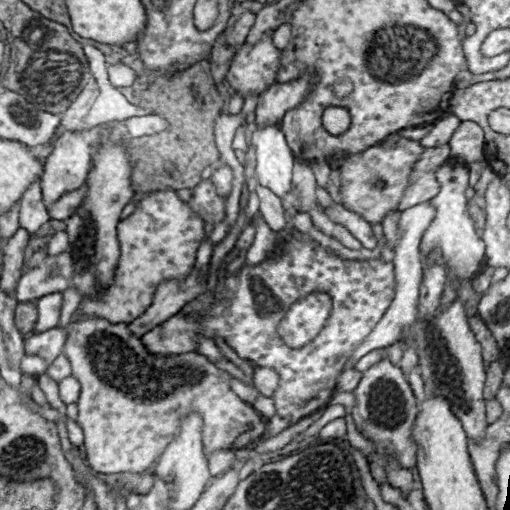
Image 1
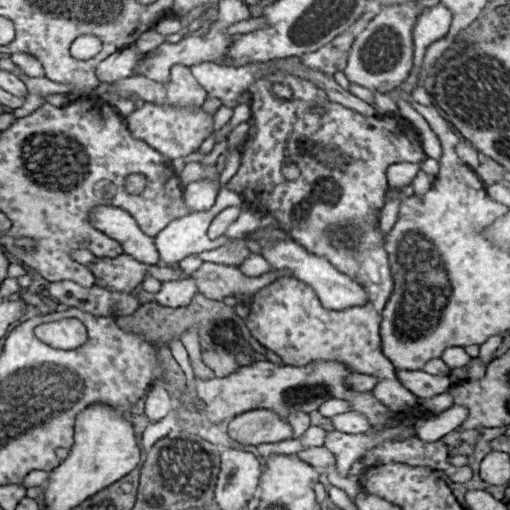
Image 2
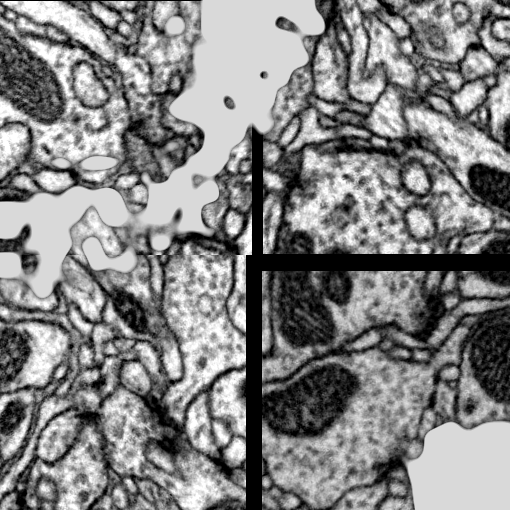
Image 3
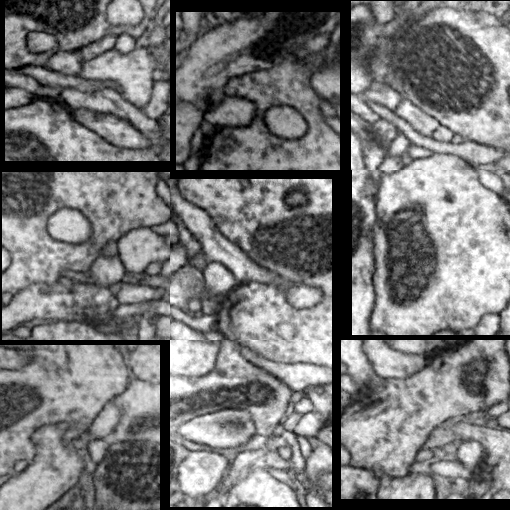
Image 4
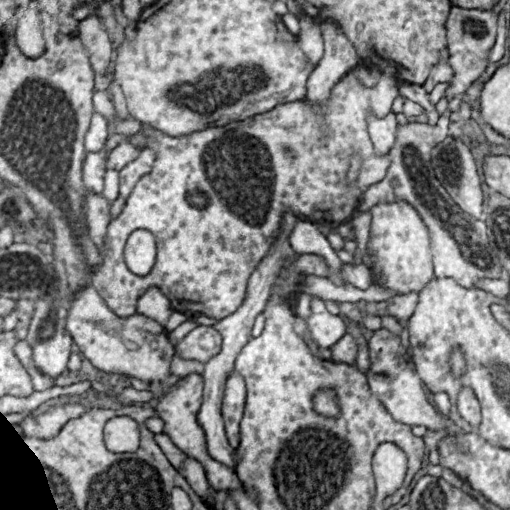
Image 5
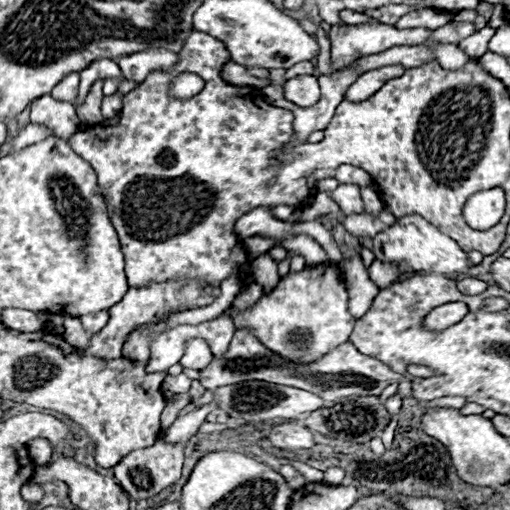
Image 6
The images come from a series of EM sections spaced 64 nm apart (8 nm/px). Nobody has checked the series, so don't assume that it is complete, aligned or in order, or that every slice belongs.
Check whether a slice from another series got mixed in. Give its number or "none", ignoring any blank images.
none

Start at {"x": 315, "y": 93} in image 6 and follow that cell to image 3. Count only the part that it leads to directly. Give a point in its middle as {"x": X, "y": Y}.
{"x": 386, "y": 122}

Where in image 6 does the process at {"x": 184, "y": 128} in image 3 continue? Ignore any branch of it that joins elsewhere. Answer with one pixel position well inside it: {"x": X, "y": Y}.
{"x": 372, "y": 202}

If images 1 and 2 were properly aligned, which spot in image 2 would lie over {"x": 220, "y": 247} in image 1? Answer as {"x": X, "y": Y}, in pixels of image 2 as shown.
{"x": 279, "y": 258}

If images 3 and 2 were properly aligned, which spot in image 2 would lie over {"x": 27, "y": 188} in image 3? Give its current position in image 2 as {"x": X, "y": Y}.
{"x": 152, "y": 436}

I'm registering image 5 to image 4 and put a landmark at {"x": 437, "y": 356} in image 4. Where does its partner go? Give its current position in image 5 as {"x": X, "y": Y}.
{"x": 314, "y": 6}

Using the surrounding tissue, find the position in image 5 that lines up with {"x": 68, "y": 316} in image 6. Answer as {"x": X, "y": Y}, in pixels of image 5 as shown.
{"x": 291, "y": 37}

